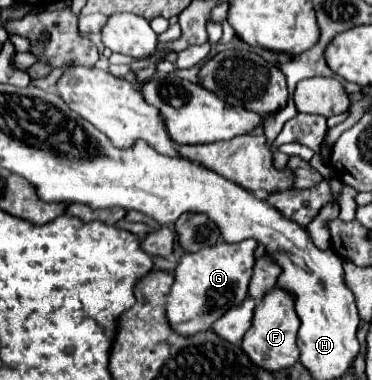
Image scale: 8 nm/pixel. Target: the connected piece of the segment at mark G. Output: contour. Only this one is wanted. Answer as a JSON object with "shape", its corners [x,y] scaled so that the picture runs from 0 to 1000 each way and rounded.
{"shape":[[[659,629],[648,639],[589,634],[524,666],[497,666],[470,708],[470,745],[449,776],[449,834],[470,871],[530,882],[556,871],[621,803],[642,803],[669,776],[669,739],[685,703],[691,634]]]}

